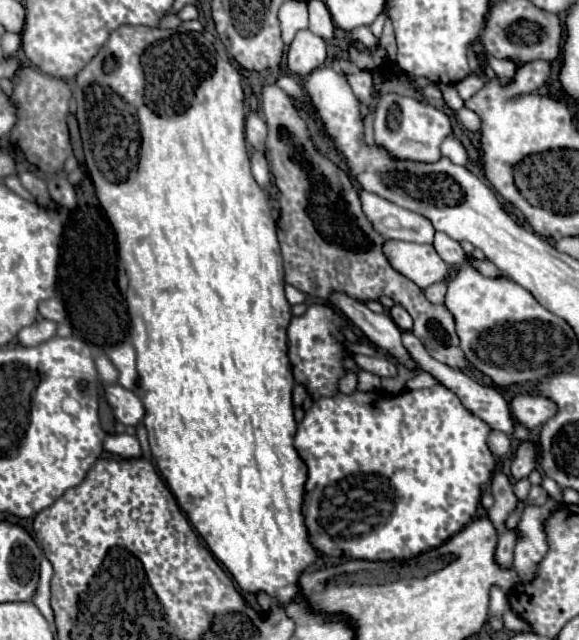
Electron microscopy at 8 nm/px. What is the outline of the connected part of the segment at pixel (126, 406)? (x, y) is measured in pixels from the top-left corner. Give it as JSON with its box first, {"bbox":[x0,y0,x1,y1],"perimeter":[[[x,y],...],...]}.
{"bbox":[106,384,146,426],"perimeter":[[[112,384],[112,386],[106,386],[106,400],[110,404],[110,408],[114,410],[114,416],[118,422],[122,422],[124,426],[140,426],[144,422],[144,416],[146,416],[146,410],[142,406],[142,400],[122,388],[120,384]]]}

